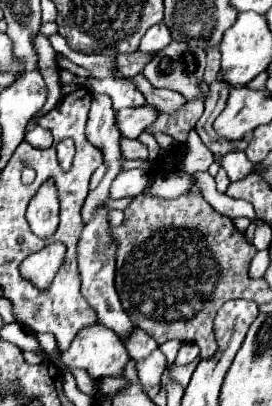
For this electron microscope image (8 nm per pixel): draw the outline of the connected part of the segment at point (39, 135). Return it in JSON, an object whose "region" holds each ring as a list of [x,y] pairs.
{"region":[[[36,126],[32,132],[28,132],[26,142],[34,148],[50,148],[52,146],[52,134],[40,126]]]}

